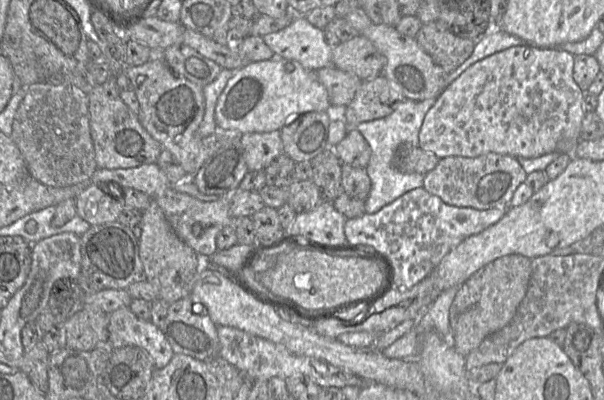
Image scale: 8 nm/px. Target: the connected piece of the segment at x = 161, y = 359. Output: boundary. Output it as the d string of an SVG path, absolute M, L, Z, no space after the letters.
M119 308L109 315L109 341L116 346L133 345L151 356L155 368L164 368L174 351L163 332L150 320L139 319L132 311Z

